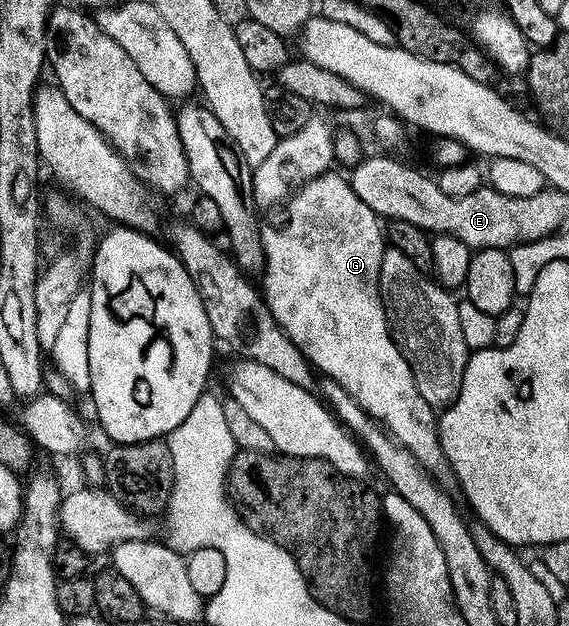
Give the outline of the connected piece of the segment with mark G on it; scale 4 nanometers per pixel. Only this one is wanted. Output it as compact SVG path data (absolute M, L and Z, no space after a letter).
M333 173L319 175L288 199L282 226L274 230L261 230L261 243L265 245L265 268L260 275L259 286L265 303L269 305L273 319L303 352L310 366L320 373L322 370L326 379L338 382L378 424L385 427L400 446L412 452L422 468L430 472L444 471L447 463L441 447L438 415L434 407L419 396L419 388L415 388L409 361L395 344L385 315L385 304L378 293L381 261L387 249L387 234L382 219L367 208L359 196L355 196L346 175L344 178Z

